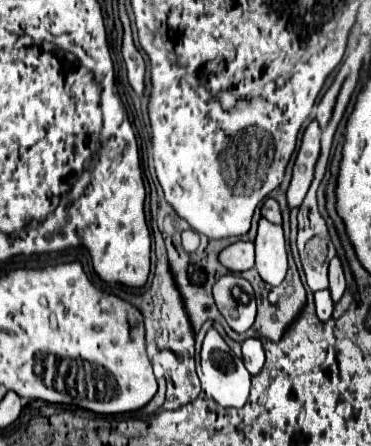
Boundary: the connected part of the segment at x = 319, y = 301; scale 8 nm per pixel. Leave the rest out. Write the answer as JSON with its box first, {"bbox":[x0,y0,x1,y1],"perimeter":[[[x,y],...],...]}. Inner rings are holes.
{"bbox":[314,290,334,322],"perimeter":[[[328,290],[316,292],[316,294],[314,294],[314,302],[316,302],[316,316],[318,316],[318,320],[326,322],[326,320],[332,316],[332,310],[334,310],[330,292],[328,292]]]}

